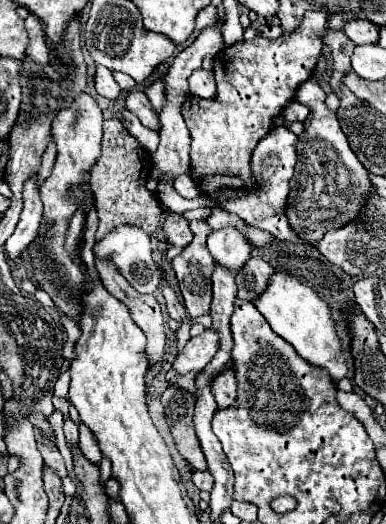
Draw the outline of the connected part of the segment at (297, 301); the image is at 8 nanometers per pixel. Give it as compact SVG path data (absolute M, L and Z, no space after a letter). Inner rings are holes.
M275 273L271 277L269 287L255 301L255 307L267 319L271 329L279 337L283 337L287 343L291 343L305 361L325 369L335 381L347 375L347 363L345 363L345 353L337 333L337 323L331 315L329 305L311 287L299 283L287 273Z

